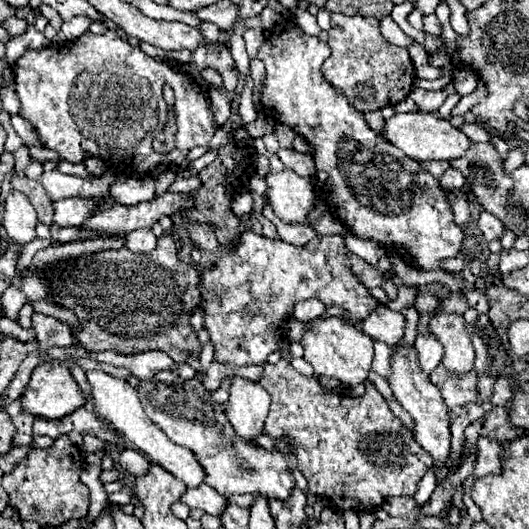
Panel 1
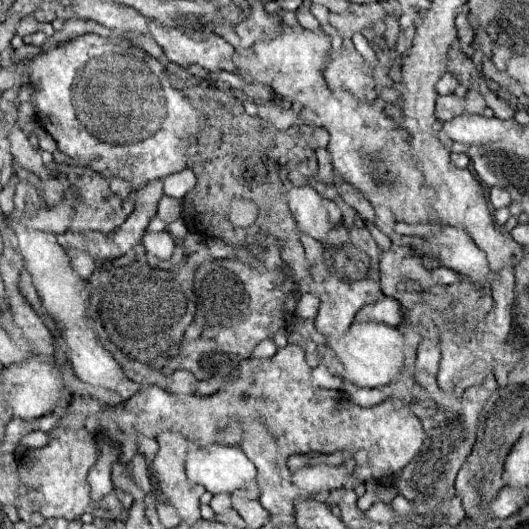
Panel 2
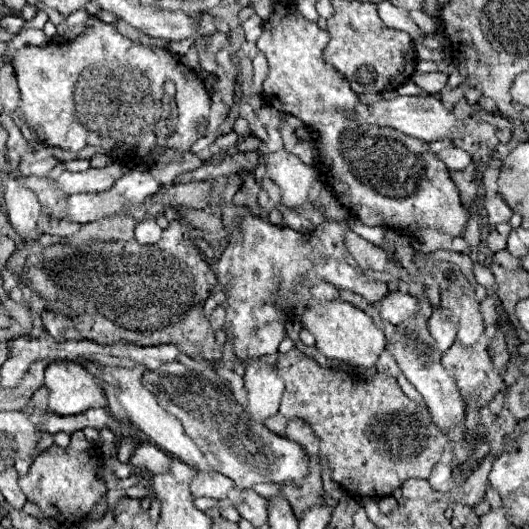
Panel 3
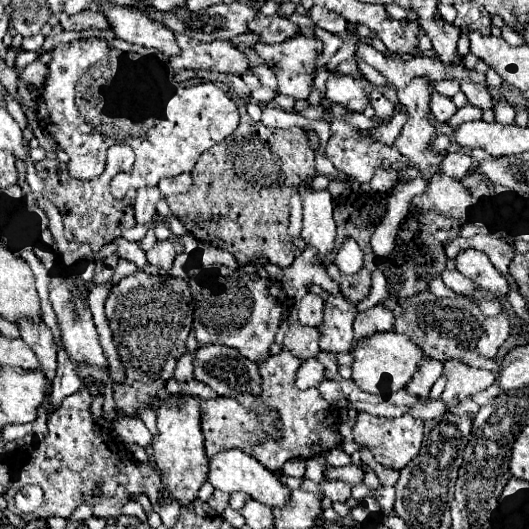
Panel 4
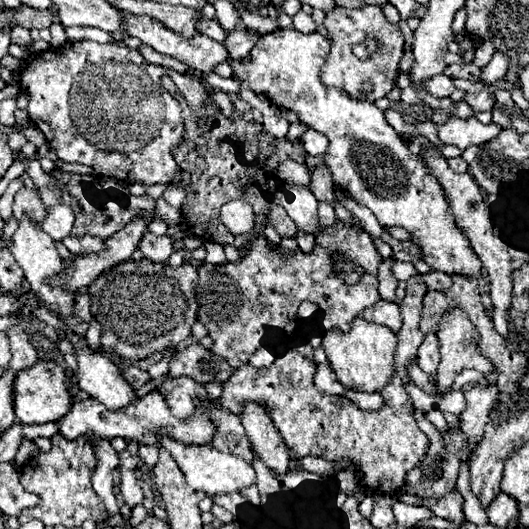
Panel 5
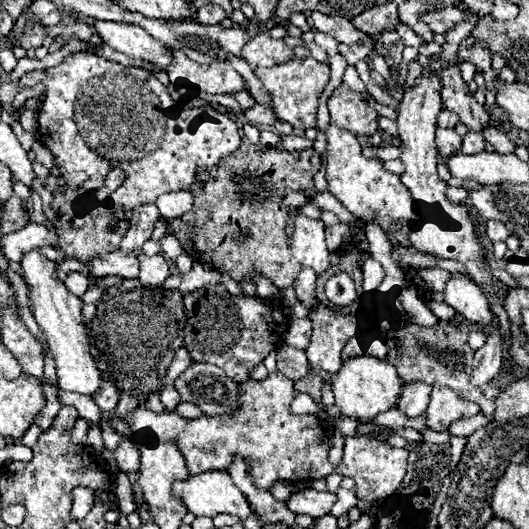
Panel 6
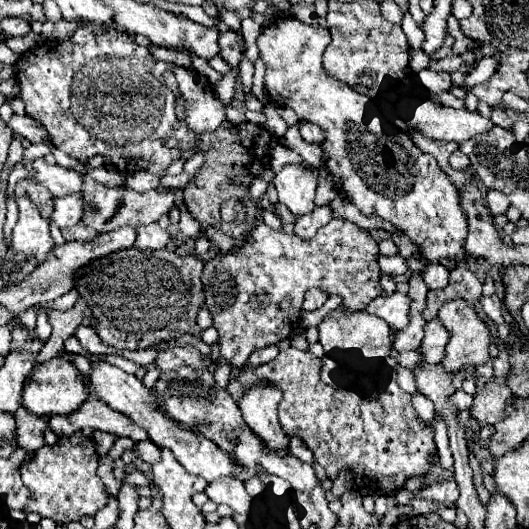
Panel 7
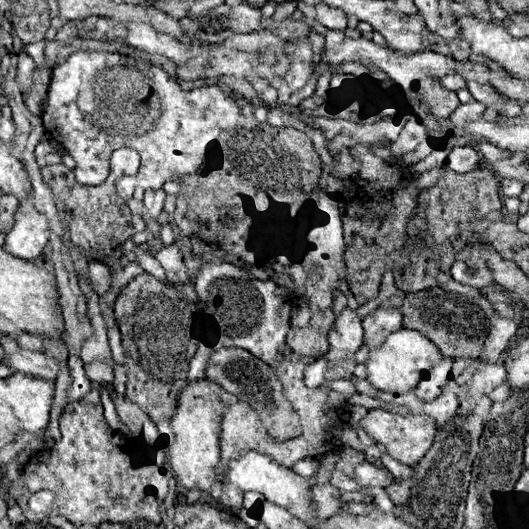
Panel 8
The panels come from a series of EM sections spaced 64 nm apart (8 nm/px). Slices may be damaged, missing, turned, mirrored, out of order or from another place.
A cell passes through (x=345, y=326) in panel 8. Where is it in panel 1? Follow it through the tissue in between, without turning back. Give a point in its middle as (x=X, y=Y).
(x=249, y=295)

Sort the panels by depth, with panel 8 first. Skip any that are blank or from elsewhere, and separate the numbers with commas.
8, 4, 6, 2, 5, 7, 1, 3

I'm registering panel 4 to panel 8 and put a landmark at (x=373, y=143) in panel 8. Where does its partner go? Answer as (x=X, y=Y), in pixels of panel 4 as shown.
(x=368, y=146)

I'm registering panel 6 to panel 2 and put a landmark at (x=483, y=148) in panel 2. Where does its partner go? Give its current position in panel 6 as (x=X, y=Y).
(x=481, y=182)

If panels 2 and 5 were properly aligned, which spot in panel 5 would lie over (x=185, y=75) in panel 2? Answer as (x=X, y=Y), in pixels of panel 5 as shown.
(x=183, y=81)

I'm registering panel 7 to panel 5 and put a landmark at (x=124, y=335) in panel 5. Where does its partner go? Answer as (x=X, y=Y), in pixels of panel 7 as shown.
(x=125, y=329)

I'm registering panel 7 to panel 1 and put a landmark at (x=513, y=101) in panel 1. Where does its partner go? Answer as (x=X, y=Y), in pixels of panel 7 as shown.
(x=515, y=80)

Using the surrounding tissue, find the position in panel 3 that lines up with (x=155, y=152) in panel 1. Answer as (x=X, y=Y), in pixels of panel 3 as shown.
(x=159, y=145)

